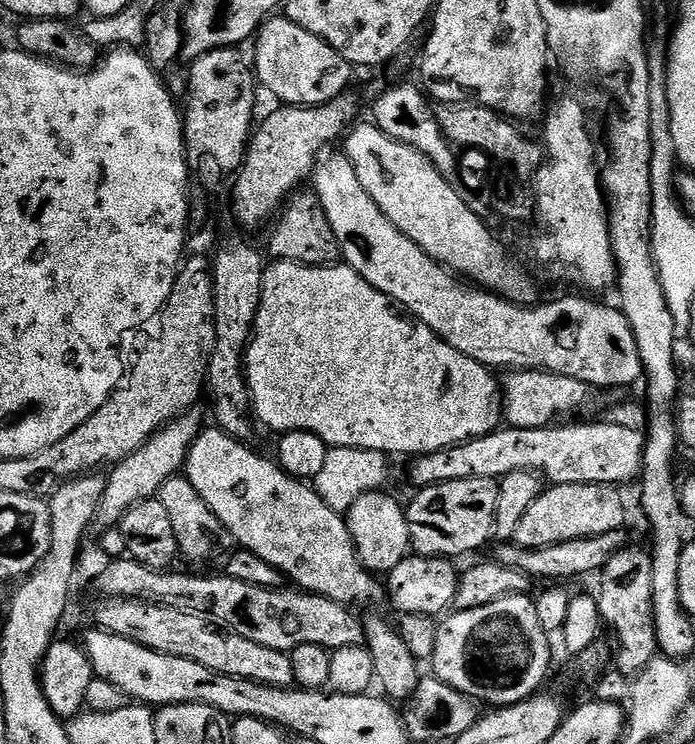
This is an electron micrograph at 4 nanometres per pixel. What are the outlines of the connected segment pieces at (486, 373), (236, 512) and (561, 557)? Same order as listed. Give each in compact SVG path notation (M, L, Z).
M277 260L269 263L264 269L264 285L262 286L262 302L258 310L258 318L256 319L256 329L252 332L252 341L248 343L248 350L244 354L244 379L248 382L248 399L252 402L252 415L257 421L260 420L269 428L270 431L276 434L283 434L290 431L310 431L322 440L329 449L338 447L354 447L362 450L382 451L387 454L394 452L405 452L408 458L423 456L425 452L437 452L443 448L449 448L455 444L461 444L467 440L473 440L479 436L485 436L491 432L497 431L498 425L502 420L502 388L495 380L493 369L488 368L485 364L480 363L474 358L466 358L464 352L454 350L454 346L450 346L438 334L434 334L432 328L427 328L423 320L413 318L409 313L403 311L400 305L393 302L391 296L382 294L374 286L370 286L370 282L366 278L362 278L360 274L350 266L325 266L322 268L312 268L308 264L292 264L289 260Z
M219 428L201 431L188 452L186 475L188 481L206 498L206 506L218 514L222 526L230 530L233 541L243 551L258 554L262 562L270 562L289 581L293 580L297 589L310 592L314 596L325 596L339 604L385 603L386 588L375 575L360 562L356 544L348 529L348 521L322 500L314 487L303 479L288 475L275 459L267 460L256 452L251 452L247 443L235 440Z
M610 530L606 534L598 534L594 538L576 538L574 542L560 542L545 548L523 548L514 542L504 542L494 553L496 563L510 570L518 570L528 576L529 581L548 580L544 582L568 582L571 576L588 576L599 573L601 568L618 554L629 543L627 531Z

